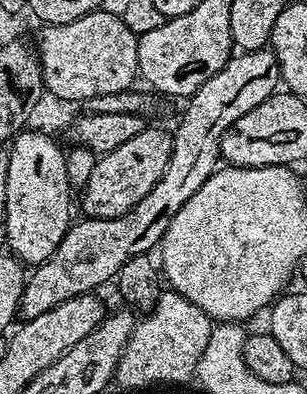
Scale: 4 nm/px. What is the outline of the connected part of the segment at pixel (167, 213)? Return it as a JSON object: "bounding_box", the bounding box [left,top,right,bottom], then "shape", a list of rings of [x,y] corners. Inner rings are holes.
{"bounding_box":[18,49,279,321],"shape":[[[251,49],[231,56],[230,62],[220,67],[220,71],[216,71],[216,75],[212,75],[212,79],[185,102],[186,110],[178,126],[172,129],[172,155],[168,167],[164,167],[164,175],[160,175],[156,187],[122,217],[75,220],[64,239],[60,239],[60,247],[56,247],[44,263],[33,266],[27,276],[18,304],[18,317],[22,321],[31,321],[68,299],[94,293],[105,281],[113,282],[128,259],[157,250],[164,231],[168,231],[168,223],[176,219],[176,211],[180,211],[180,207],[184,207],[184,203],[188,203],[188,199],[192,199],[192,195],[196,195],[196,191],[200,191],[200,187],[204,187],[208,178],[220,168],[221,139],[225,132],[236,119],[240,119],[240,115],[252,111],[252,107],[260,107],[279,85],[278,60],[273,49]]]}

